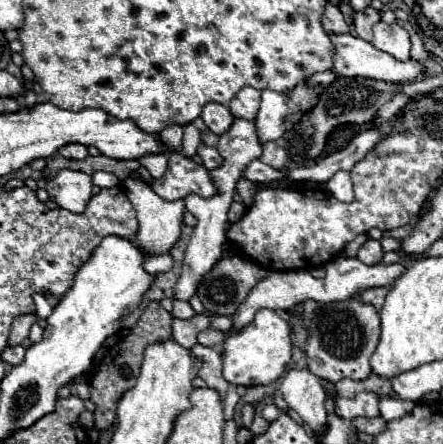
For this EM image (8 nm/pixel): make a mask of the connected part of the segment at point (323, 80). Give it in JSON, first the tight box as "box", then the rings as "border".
{"box":[308,34,425,86],"border":[[[343,34],[343,36],[331,36],[337,54],[335,54],[335,68],[331,72],[315,73],[308,78],[310,85],[327,86],[337,76],[363,76],[363,78],[375,78],[375,80],[383,80],[383,82],[411,82],[417,76],[421,76],[425,72],[425,64],[419,60],[393,60],[393,56],[389,56],[387,52],[381,52],[377,48],[373,48],[371,42],[361,40],[359,36],[351,36],[351,34]]]}

